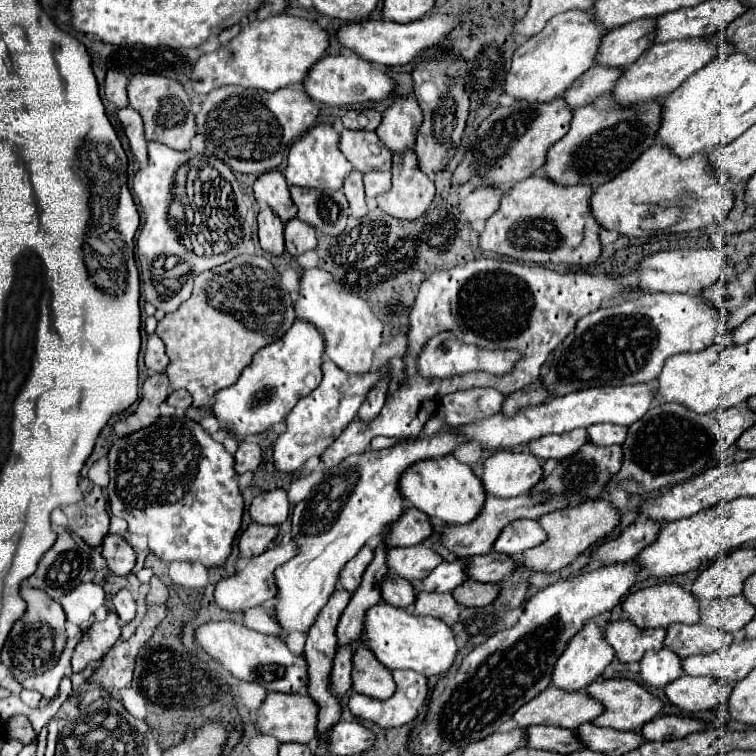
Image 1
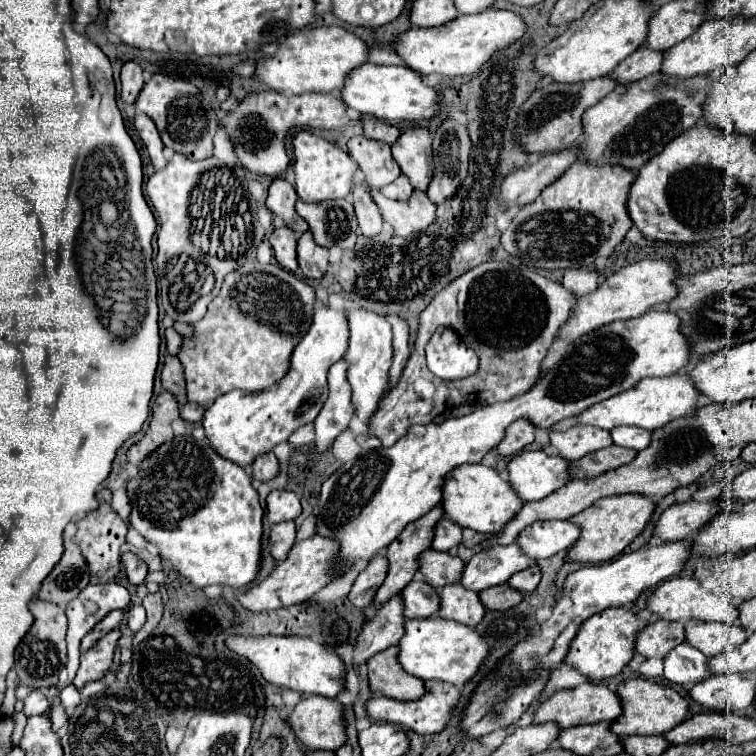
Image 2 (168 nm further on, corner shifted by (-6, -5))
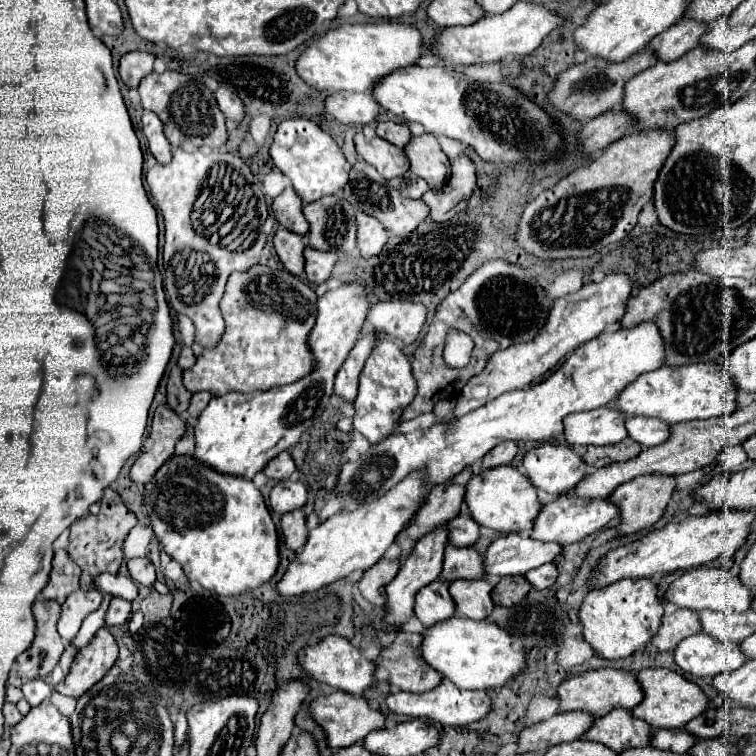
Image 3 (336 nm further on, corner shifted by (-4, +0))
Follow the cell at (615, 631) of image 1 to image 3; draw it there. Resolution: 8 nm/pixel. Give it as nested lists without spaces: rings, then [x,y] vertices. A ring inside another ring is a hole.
[[[664,604],[664,615],[657,634],[651,638],[651,644],[657,652],[671,652],[681,642],[681,638],[693,636],[699,632],[699,616],[691,610],[683,610],[675,604]]]

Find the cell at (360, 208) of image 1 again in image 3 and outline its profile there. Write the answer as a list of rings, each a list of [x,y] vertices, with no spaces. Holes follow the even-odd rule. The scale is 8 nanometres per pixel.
[[[357,212],[357,244],[361,248],[363,258],[371,258],[379,254],[383,244],[387,242],[387,230],[369,214]]]

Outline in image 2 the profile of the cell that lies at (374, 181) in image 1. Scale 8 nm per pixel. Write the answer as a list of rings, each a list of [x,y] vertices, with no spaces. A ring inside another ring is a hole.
[[[399,175],[393,183],[381,187],[381,193],[385,197],[389,197],[389,199],[401,199],[401,201],[409,199],[409,195],[413,195],[413,191],[415,189],[413,189],[413,185],[409,183],[409,179],[405,175]]]

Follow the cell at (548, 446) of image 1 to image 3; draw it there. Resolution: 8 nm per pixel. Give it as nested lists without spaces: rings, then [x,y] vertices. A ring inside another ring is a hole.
[[[603,406],[589,412],[569,414],[563,420],[563,436],[569,446],[589,446],[589,444],[617,444],[627,438],[623,430],[623,418],[619,412]]]

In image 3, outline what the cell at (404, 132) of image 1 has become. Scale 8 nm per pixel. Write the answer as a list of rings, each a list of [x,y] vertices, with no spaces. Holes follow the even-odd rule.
[[[433,134],[413,136],[403,150],[411,162],[409,170],[421,176],[431,188],[447,182],[449,158],[441,152],[441,146]]]

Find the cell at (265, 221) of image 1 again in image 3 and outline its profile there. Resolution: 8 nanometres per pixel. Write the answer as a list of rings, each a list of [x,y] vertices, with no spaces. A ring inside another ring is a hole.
[[[279,228],[273,236],[273,246],[275,246],[275,252],[277,252],[279,260],[283,262],[285,270],[289,270],[295,276],[301,276],[303,264],[305,264],[305,260],[303,260],[305,244],[301,242],[301,236],[291,230]]]

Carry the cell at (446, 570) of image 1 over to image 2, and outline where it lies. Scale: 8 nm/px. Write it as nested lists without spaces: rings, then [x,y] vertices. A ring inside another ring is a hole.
[[[517,543],[493,545],[481,549],[463,569],[461,585],[473,591],[483,591],[499,583],[507,583],[511,575],[531,567],[535,561],[521,551]]]

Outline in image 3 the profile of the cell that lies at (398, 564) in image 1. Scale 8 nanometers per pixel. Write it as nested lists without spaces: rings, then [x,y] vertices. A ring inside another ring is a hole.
[[[447,546],[445,548],[445,558],[443,558],[443,568],[441,568],[441,578],[447,582],[453,580],[475,580],[483,576],[483,556],[475,552],[473,548],[457,548],[457,546]]]

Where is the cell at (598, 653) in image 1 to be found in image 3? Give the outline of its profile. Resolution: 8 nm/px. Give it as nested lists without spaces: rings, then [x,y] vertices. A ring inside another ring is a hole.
[[[619,580],[605,590],[593,590],[579,608],[583,640],[599,658],[619,660],[643,648],[659,628],[663,604],[657,598],[657,586],[651,580]]]

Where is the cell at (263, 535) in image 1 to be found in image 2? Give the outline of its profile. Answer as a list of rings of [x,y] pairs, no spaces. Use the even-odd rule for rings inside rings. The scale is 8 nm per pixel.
[[[285,521],[285,523],[273,525],[269,545],[271,545],[271,555],[279,563],[287,557],[287,553],[293,547],[293,543],[295,543],[295,521]]]

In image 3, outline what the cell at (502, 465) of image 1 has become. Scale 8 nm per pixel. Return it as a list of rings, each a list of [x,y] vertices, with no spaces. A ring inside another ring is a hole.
[[[553,442],[529,450],[523,468],[537,490],[553,496],[573,488],[587,474],[587,464],[567,444]]]

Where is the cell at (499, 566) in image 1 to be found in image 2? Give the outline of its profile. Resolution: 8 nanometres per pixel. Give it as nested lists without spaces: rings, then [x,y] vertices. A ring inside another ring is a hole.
[[[533,565],[533,567],[525,569],[525,571],[515,573],[515,575],[509,579],[509,585],[515,587],[517,591],[527,593],[527,591],[535,591],[537,585],[539,585],[539,581],[541,581],[541,569],[539,569],[537,565]]]

